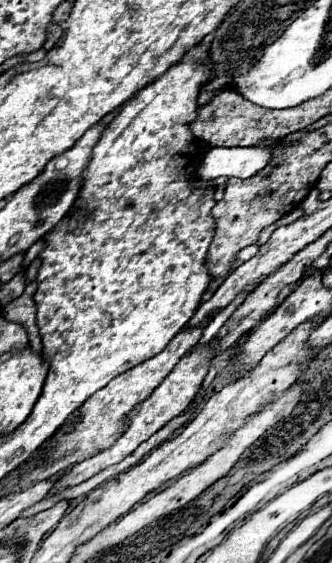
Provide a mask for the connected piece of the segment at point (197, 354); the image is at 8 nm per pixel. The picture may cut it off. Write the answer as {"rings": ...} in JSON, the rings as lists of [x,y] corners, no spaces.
{"rings":[[[210,346],[192,348],[192,350],[174,366],[174,370],[166,376],[166,380],[152,392],[152,396],[146,398],[140,406],[136,406],[136,410],[132,410],[132,414],[130,414],[130,426],[128,426],[128,430],[116,440],[116,444],[114,444],[112,448],[108,448],[108,450],[104,450],[104,452],[100,452],[100,454],[96,454],[96,456],[84,460],[84,462],[74,464],[74,466],[68,470],[68,474],[56,484],[56,488],[54,488],[50,494],[60,492],[60,490],[64,490],[66,486],[76,486],[76,484],[80,484],[80,482],[92,478],[94,474],[102,472],[104,468],[122,462],[122,460],[124,460],[128,454],[132,454],[144,440],[148,440],[152,434],[156,434],[166,422],[170,422],[174,416],[182,414],[182,412],[186,410],[186,406],[194,400],[196,392],[200,390],[202,380],[204,380],[206,374],[208,374],[210,362],[212,362]]]}

